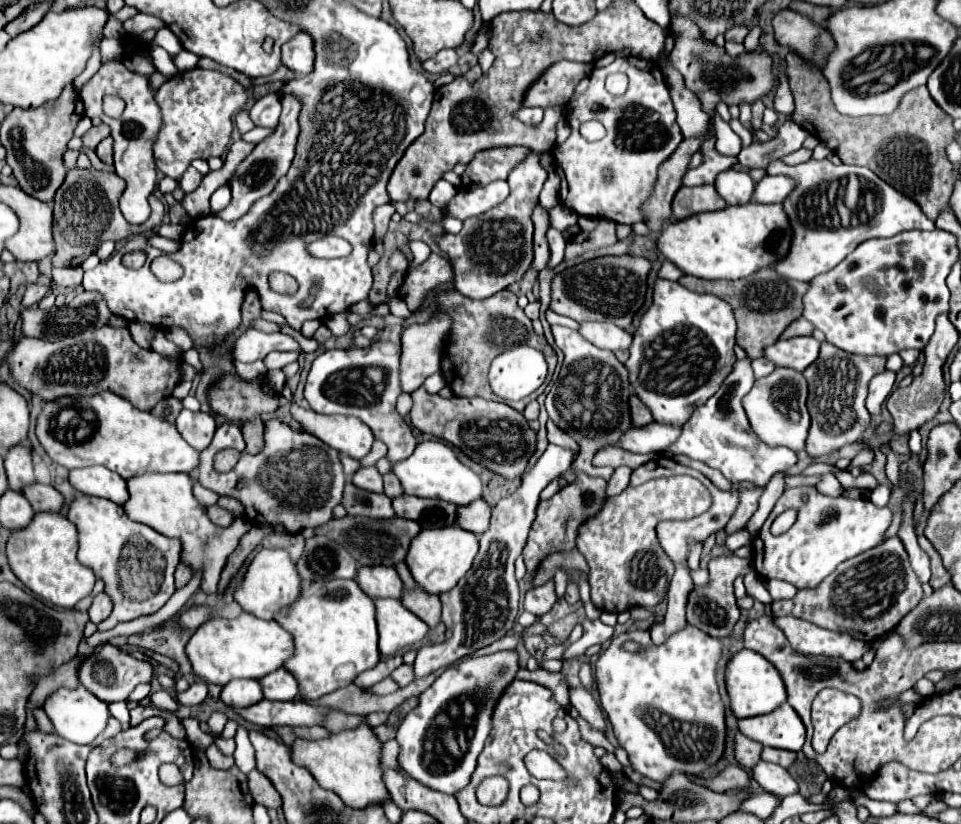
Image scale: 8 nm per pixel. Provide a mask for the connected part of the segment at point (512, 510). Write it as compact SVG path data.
M549 444L537 464L523 476L517 492L501 498L491 512L489 528L479 534L479 552L471 570L459 580L459 584L445 592L441 598L443 604L443 622L451 630L451 638L433 644L431 648L421 648L415 658L415 678L423 678L439 668L447 668L453 662L473 654L475 650L493 644L503 638L515 624L517 606L519 606L519 588L515 580L515 558L521 554L529 528L535 520L535 510L539 504L541 490L557 478L561 472L569 470L575 460L575 450L565 450L563 446Z

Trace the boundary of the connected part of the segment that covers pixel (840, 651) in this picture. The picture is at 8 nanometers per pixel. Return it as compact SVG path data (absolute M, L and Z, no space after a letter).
M783 616L773 620L779 630L783 630L791 647L806 656L827 656L843 658L847 662L859 660L867 652L867 644L849 636L819 628L807 620L799 620L793 616Z

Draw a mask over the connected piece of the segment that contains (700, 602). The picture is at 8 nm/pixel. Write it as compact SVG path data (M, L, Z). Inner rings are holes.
M733 554L717 556L709 560L707 570L709 570L709 584L695 586L695 590L691 590L691 598L687 598L687 624L703 630L713 638L725 638L731 634L735 622L741 616L733 594L733 580L737 578L737 574L747 574L751 570L751 562L747 558L737 558Z

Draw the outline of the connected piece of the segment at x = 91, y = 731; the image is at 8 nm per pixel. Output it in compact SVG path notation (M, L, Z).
M77 686L75 690L59 688L51 696L47 696L43 710L49 716L49 720L55 728L55 734L59 734L61 738L75 742L75 744L91 744L93 738L105 728L107 718L109 718L107 704L101 702L97 696L93 696L85 686Z

